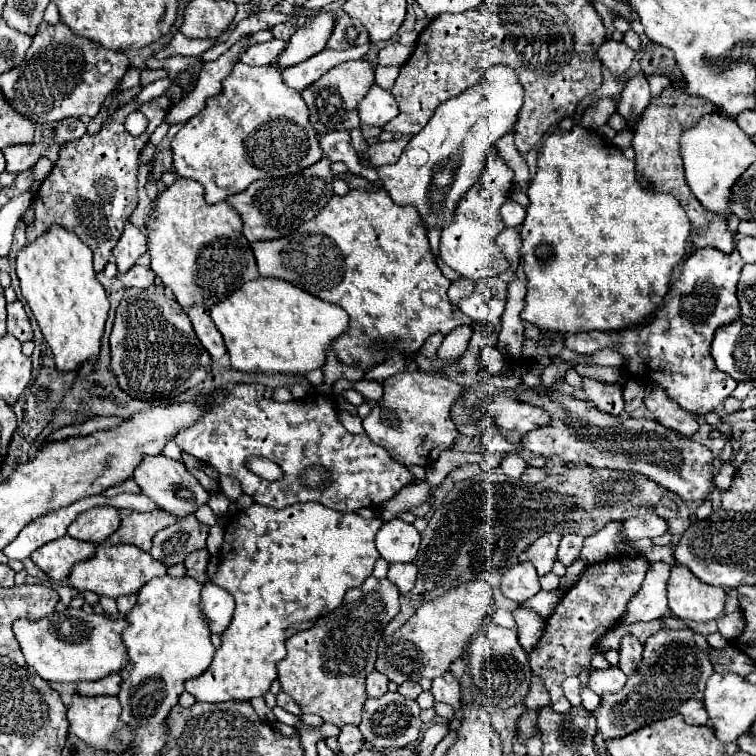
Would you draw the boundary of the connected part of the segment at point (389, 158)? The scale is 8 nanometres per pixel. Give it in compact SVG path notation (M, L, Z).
M389 140L389 142L375 142L367 148L365 160L371 166L387 166L387 164L395 164L403 152L403 148L407 146L407 140Z

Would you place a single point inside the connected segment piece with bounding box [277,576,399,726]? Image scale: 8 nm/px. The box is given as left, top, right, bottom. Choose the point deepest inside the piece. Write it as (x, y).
(324, 672)

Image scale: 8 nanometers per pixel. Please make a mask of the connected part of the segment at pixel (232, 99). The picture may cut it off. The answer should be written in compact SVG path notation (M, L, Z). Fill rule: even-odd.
M243 62L233 66L233 72L225 78L217 96L209 98L201 114L189 118L189 122L177 132L171 142L173 168L181 178L199 182L205 188L205 202L217 204L231 194L243 192L251 182L261 178L285 178L297 174L321 160L323 150L319 136L309 122L309 110L297 90L289 90L281 78L281 70L271 64L265 68L251 68Z

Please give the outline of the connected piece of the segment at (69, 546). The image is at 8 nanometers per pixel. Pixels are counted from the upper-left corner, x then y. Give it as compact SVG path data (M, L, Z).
M63 536L63 538L57 538L57 540L47 542L45 546L37 548L31 554L31 560L51 580L59 582L59 580L67 580L67 574L69 574L73 564L91 558L95 554L95 548L97 546L93 546L93 544L73 540L71 536Z

